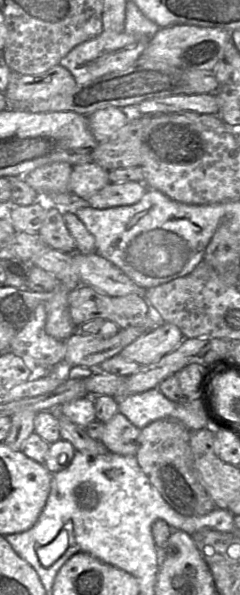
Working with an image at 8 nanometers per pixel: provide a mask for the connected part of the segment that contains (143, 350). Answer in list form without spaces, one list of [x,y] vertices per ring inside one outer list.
[[[159,323],[123,348],[119,355],[145,366],[158,361],[183,340],[184,336],[179,327],[171,323]]]

